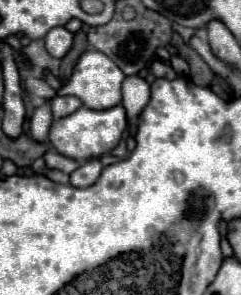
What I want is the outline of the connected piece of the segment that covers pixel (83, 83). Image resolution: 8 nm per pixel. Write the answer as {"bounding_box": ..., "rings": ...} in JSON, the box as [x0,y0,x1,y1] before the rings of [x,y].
{"bounding_box":[57,50,125,110],"rings":[[[87,50],[69,82],[57,91],[60,96],[77,96],[91,110],[107,110],[121,104],[121,82],[125,74],[103,52]]]}

